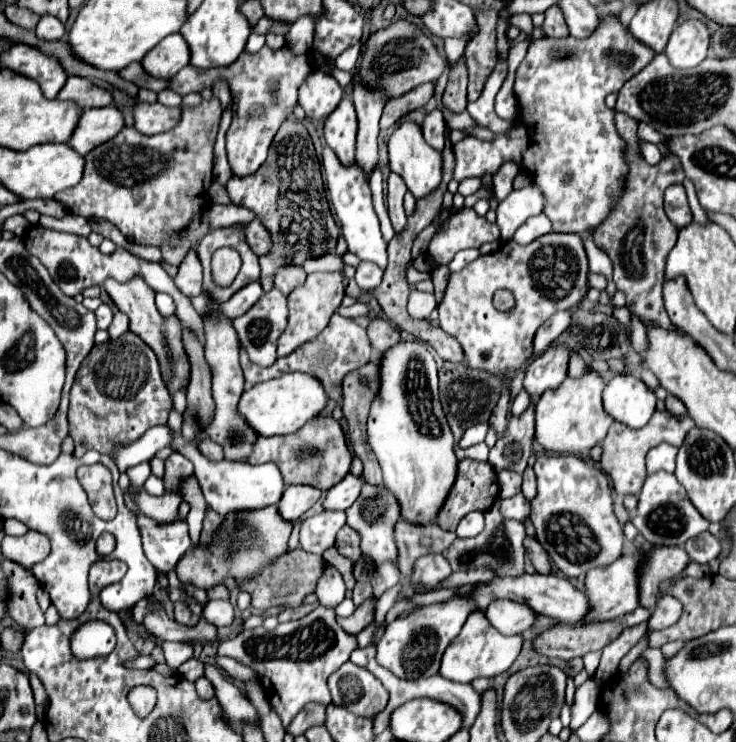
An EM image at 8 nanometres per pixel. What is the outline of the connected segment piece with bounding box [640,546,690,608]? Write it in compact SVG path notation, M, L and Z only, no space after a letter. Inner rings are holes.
M682 546L654 548L640 568L640 606L654 608L660 596L660 582L680 574L690 558Z

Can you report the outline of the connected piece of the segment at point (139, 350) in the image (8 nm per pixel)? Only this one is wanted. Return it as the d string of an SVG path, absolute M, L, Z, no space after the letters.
M128 332L118 340L96 344L70 390L68 420L70 436L76 444L74 456L80 458L88 450L108 454L110 444L126 444L142 436L146 428L166 424L170 406L172 398L166 390L160 362L140 336Z

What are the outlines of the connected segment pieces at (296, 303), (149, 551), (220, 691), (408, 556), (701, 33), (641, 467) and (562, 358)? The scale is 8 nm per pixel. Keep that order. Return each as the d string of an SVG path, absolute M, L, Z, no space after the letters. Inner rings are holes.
M314 272L306 276L306 282L294 288L288 296L288 308L290 318L284 334L278 340L278 356L286 356L294 352L304 342L314 340L328 324L330 316L336 312L344 298L344 286L342 286L342 274L340 272Z
M138 514L138 528L142 534L144 554L150 558L152 566L164 574L174 570L176 562L192 546L188 538L186 522L174 522L168 526L160 526L158 522Z
M204 664L204 678L212 682L216 698L222 704L222 708L226 708L226 718L232 722L232 726L236 726L238 722L246 722L250 718L258 722L256 708L248 702L248 698L240 692L240 688L236 688L226 676L220 674L216 666Z
M398 520L394 526L394 540L398 548L398 568L404 578L410 578L412 562L430 553L442 553L457 538L455 532L446 531L437 524L420 526Z
M686 20L674 28L664 52L674 68L694 68L706 58L708 46L708 26L702 20Z
M668 410L664 412L654 412L654 416L650 418L650 422L640 428L640 430L632 430L622 422L612 422L606 438L602 440L602 458L600 458L600 468L604 472L608 472L612 476L614 482L614 490L616 494L638 494L644 478L646 478L646 454L650 448L668 442L672 446L680 446L686 438L686 434L694 428L694 420L690 420L690 416L682 416L676 418L672 416Z
M552 344L542 356L538 356L526 370L524 388L532 396L540 396L548 388L556 388L568 376L570 348L566 344Z

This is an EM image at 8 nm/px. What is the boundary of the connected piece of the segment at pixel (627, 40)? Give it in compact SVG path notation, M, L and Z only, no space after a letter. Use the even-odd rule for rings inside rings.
M600 14L600 24L588 38L542 36L532 40L516 72L514 92L518 98L518 118L514 120L516 124L510 136L496 136L494 142L468 136L454 144L456 180L462 182L468 176L482 178L486 172L494 174L500 164L514 160L540 184L546 196L544 214L550 218L554 232L582 234L592 226L596 228L612 210L626 180L624 142L616 132L615 112L606 106L605 98L618 92L654 56L656 52L636 40L616 14ZM554 48L568 48L572 56L554 60L550 58L550 50ZM610 50L630 52L636 60L630 68L622 68L604 56ZM566 174L572 174L568 184L562 182Z

